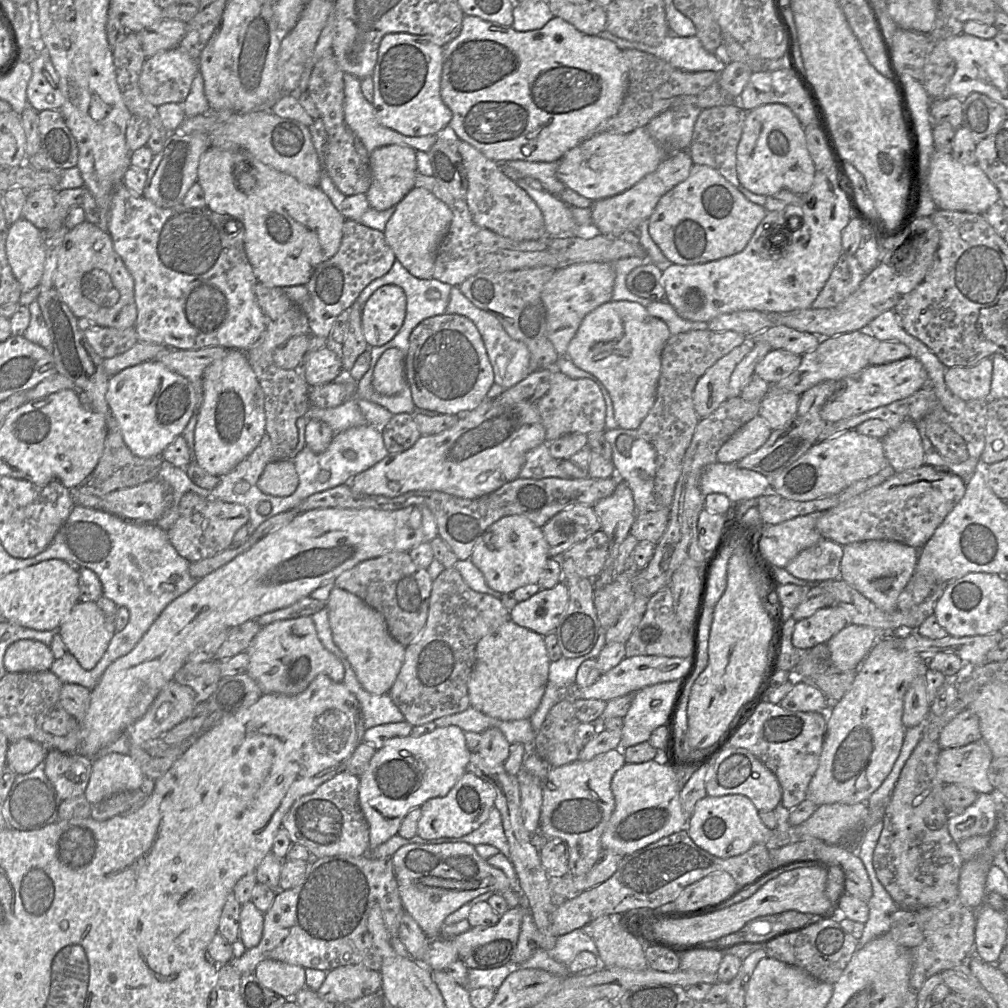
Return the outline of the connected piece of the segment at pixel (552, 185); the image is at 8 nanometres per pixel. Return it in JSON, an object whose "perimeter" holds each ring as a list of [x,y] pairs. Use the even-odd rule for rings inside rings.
{"perimeter":[[[510,160],[504,162],[517,170],[523,177],[529,176],[538,180],[542,188],[559,196],[566,186],[556,177],[558,162],[528,162],[524,160]]]}

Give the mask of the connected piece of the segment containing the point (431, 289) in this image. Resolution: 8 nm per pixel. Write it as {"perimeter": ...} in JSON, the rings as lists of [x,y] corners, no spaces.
{"perimeter":[[[396,259],[393,262],[391,269],[382,277],[373,280],[369,283],[359,294],[356,302],[359,305],[364,305],[367,299],[371,296],[371,294],[378,289],[379,287],[385,284],[392,284],[399,286],[403,289],[406,296],[406,314],[403,321],[403,324],[397,334],[387,343],[385,343],[380,349],[379,354],[381,355],[389,348],[398,348],[403,355],[406,355],[408,351],[409,345],[409,336],[413,329],[424,319],[442,315],[446,313],[446,307],[449,303],[449,295],[451,285],[447,283],[443,283],[437,279],[419,279],[411,275],[403,265]]]}

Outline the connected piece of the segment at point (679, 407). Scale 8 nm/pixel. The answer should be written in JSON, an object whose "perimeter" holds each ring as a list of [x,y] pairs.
{"perimeter":[[[692,330],[671,335],[665,343],[655,402],[637,428],[638,434],[657,452],[654,498],[658,507],[671,506],[684,454],[699,422],[693,407],[693,390],[698,379],[717,360],[746,340],[748,337],[734,331]]]}

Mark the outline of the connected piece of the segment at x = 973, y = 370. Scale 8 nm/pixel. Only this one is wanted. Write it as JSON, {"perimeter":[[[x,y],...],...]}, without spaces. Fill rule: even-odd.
{"perimeter":[[[988,357],[972,367],[947,368],[945,382],[950,391],[962,400],[989,400],[992,373],[993,361]]]}

